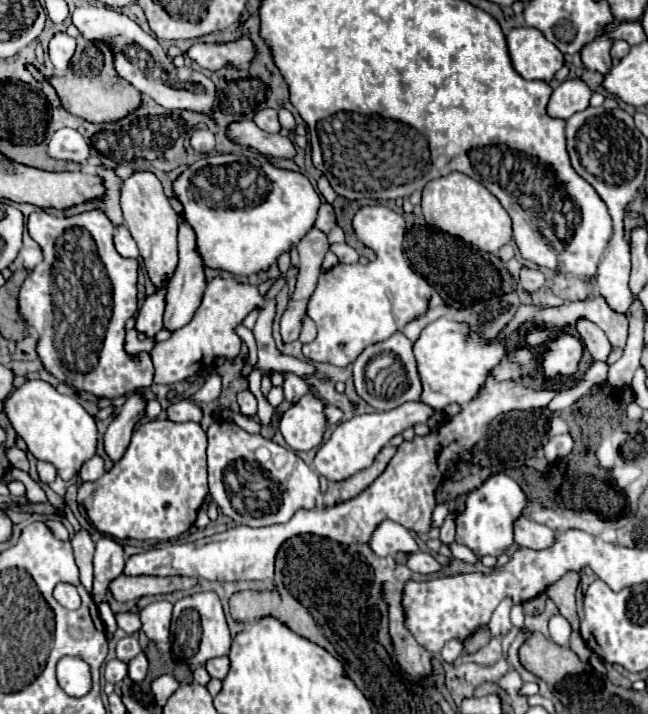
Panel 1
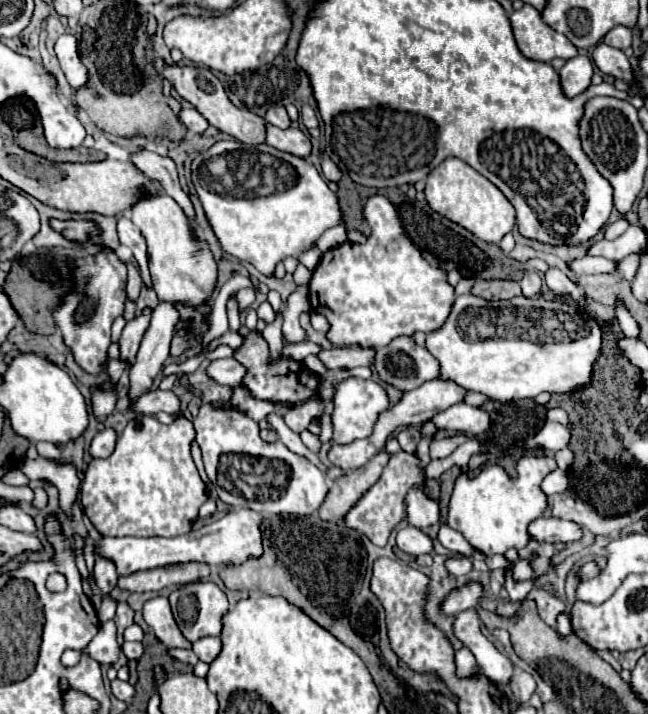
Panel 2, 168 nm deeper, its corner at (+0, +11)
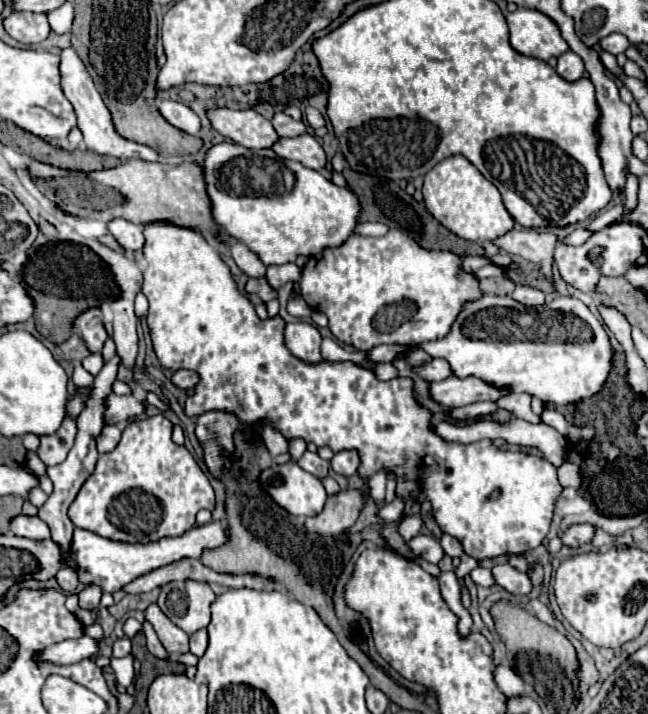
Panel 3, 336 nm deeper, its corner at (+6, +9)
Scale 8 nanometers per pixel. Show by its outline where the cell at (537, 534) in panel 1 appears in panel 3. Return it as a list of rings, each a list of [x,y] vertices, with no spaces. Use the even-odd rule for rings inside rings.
[[[573,524],[565,532],[561,532],[559,538],[565,546],[579,548],[579,546],[585,546],[587,542],[591,542],[593,532],[595,532],[595,528],[591,524]]]

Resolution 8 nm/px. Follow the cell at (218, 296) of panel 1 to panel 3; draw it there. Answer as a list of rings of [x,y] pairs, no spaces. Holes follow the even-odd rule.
[[[265,277],[256,278],[254,281],[253,278],[249,278],[245,284],[245,292],[257,294],[265,303],[278,296],[278,292],[269,286]]]

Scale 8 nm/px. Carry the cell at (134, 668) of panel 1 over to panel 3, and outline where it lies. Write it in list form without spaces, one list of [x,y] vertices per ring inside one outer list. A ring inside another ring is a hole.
[[[121,638],[113,644],[113,656],[115,658],[123,658],[123,656],[129,656],[131,654],[131,640],[129,638]]]

